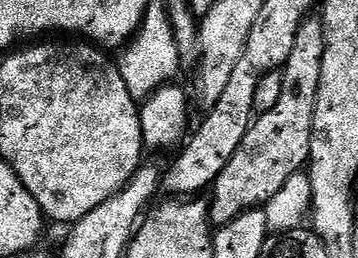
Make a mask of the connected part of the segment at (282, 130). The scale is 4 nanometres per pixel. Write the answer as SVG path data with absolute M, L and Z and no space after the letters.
M309 17L297 29L289 61L282 67L281 98L273 109L262 112L252 122L245 141L237 145L233 161L221 169L209 191L211 226L229 225L247 211L262 208L285 186L289 177L300 174L311 158L313 113L317 105L317 85L321 85L321 61L325 61L325 29L322 18Z

